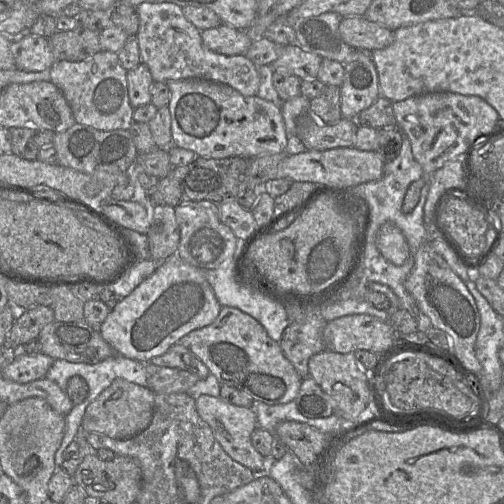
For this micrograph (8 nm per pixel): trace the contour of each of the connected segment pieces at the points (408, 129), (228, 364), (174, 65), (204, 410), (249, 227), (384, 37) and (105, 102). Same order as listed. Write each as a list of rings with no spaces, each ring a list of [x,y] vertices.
[[[453,92],[412,96],[392,104],[395,123],[408,136],[412,154],[426,175],[432,175],[446,162],[460,158],[477,137],[495,129],[499,115],[484,99]]]
[[[221,307],[217,318],[208,326],[196,329],[183,336],[179,344],[192,351],[216,376],[221,385],[228,385],[248,394],[254,403],[268,405],[285,404],[293,401],[301,387],[302,378],[292,363],[285,357],[279,342],[269,337],[264,327],[253,317],[238,308]]]
[[[141,3],[136,8],[138,10],[140,23],[135,38],[137,39],[139,44],[140,59],[141,62],[144,63],[149,68],[154,82],[167,82],[170,80],[181,80],[181,79],[202,79],[202,80],[221,82],[227,84],[244,96],[257,95],[260,86],[260,75],[258,71],[258,66],[256,66],[245,55],[223,55],[207,49],[202,43],[201,31],[185,18],[183,10],[180,6],[174,3]]]
[[[200,395],[196,398],[196,409],[200,417],[210,426],[214,437],[224,451],[235,461],[250,468],[256,474],[265,474],[268,460],[252,445],[251,436],[258,426],[253,407],[236,406],[221,397]]]
[[[226,198],[219,205],[220,219],[238,238],[240,247],[253,236],[257,230],[251,210],[243,208],[236,198]]]
[[[364,16],[342,17],[339,34],[349,46],[367,52],[383,49],[394,39],[393,31]]]
[[[100,51],[80,62],[56,61],[49,72],[50,82],[63,93],[76,123],[101,131],[128,130],[133,124],[134,108],[129,101],[127,70],[116,53]]]

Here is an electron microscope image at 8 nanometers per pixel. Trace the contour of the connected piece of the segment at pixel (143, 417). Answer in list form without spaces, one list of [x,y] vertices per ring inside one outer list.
[[[116,378],[89,404],[83,420],[85,433],[97,432],[114,439],[127,439],[145,430],[153,418],[155,393],[147,386],[141,386],[122,378]]]

